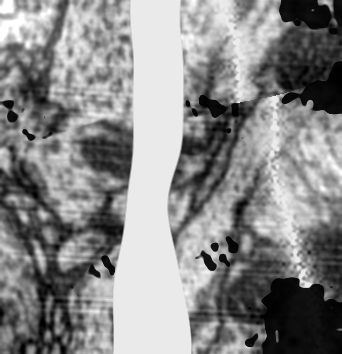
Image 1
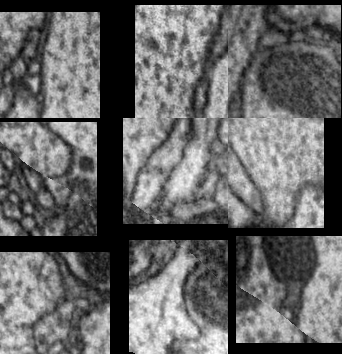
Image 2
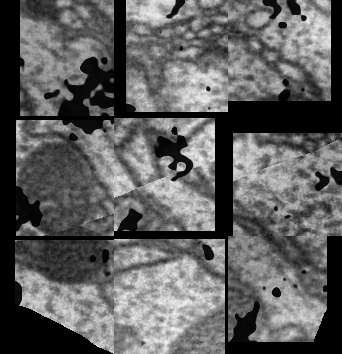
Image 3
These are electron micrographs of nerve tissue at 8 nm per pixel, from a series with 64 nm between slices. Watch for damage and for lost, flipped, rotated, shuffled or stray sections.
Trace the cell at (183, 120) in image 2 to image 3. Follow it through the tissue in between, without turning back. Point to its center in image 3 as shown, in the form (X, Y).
(135, 153)

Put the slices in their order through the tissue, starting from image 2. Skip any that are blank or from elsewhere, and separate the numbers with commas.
2, 3, 1

